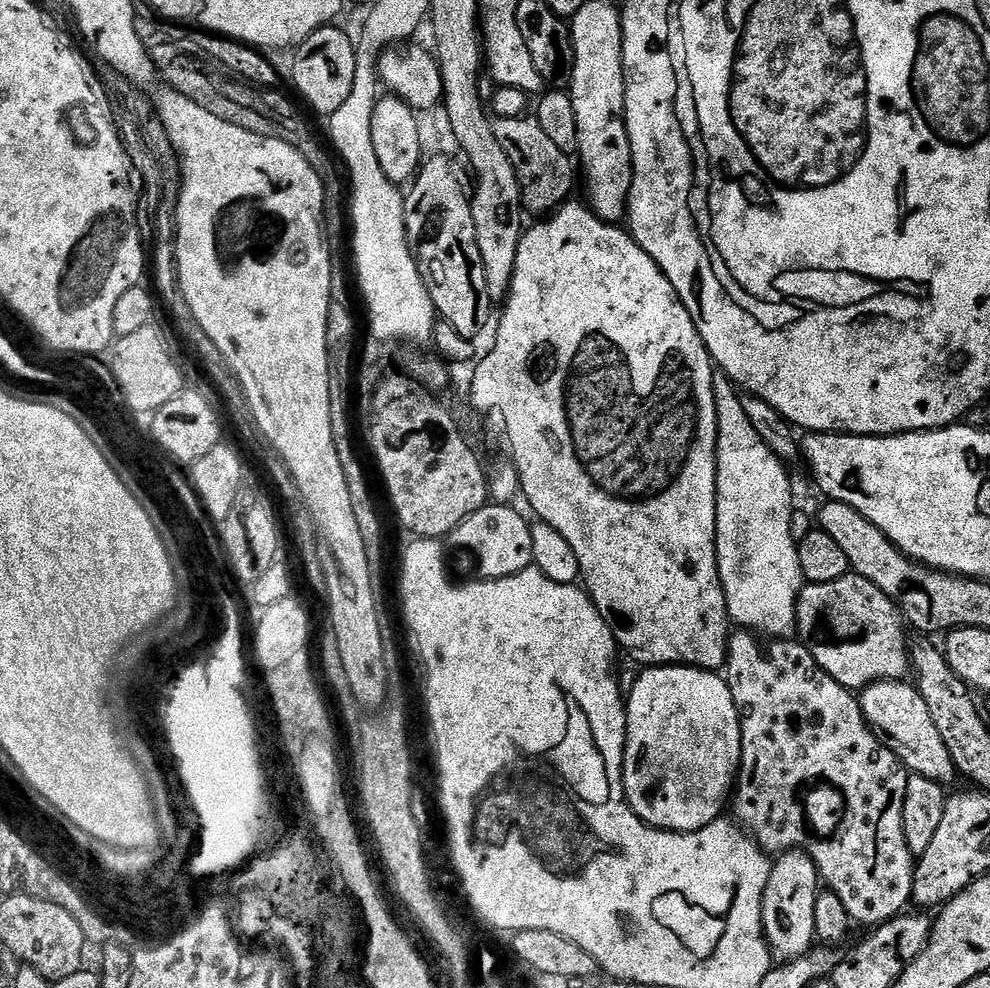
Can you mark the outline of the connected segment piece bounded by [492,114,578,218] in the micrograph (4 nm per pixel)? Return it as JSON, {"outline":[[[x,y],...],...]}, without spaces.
{"outline":[[[525,114],[514,118],[495,117],[492,125],[494,135],[498,138],[498,142],[502,142],[502,150],[506,150],[506,158],[510,158],[516,171],[520,187],[520,203],[523,204],[525,213],[532,215],[533,212],[536,218],[540,218],[555,212],[571,197],[568,195],[571,194],[572,187],[578,184],[578,168],[573,157],[567,152],[558,150],[558,146],[531,115]]]}

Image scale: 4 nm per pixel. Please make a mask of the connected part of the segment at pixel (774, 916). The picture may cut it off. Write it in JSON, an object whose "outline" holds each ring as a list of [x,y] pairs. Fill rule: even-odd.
{"outline":[[[793,850],[779,853],[775,857],[770,882],[766,882],[762,898],[764,937],[768,940],[773,961],[785,962],[805,957],[813,947],[816,940],[814,902],[820,883],[820,873],[805,852]]]}

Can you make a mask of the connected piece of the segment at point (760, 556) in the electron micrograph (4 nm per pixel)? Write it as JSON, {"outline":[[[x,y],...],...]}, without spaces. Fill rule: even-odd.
{"outline":[[[723,374],[713,375],[712,381],[714,382],[714,402],[716,403],[716,553],[718,554],[720,581],[726,594],[728,619],[733,625],[753,634],[759,634],[764,638],[788,638],[796,632],[796,603],[806,583],[802,574],[802,562],[798,562],[798,550],[796,549],[798,542],[790,534],[790,518],[794,511],[792,480],[788,477],[787,470],[784,469],[787,468],[785,461],[779,460],[774,454],[774,450],[770,450],[770,446],[766,446],[766,442],[762,442],[758,430],[754,430],[750,417],[742,407],[741,393],[738,391],[737,385]]]}

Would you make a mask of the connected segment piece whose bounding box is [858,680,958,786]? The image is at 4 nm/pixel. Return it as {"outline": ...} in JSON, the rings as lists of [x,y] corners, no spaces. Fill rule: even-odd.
{"outline":[[[880,680],[863,689],[858,699],[870,730],[903,762],[909,773],[936,780],[943,786],[948,786],[952,779],[957,779],[958,773],[950,758],[950,750],[946,750],[942,734],[938,734],[938,729],[930,718],[926,698],[922,698],[915,686],[904,680]]]}

